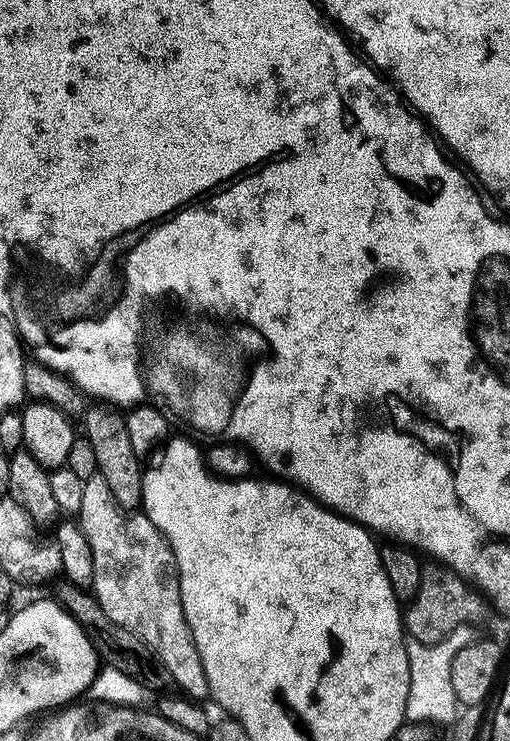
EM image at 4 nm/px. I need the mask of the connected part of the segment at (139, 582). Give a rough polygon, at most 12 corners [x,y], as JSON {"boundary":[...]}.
{"boundary":[[85,480],[78,525],[106,618],[195,702],[210,682],[180,567],[143,511]]}

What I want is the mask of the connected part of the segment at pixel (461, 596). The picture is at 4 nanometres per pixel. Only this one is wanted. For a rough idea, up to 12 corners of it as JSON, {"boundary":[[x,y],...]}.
{"boundary":[[425,567],[406,632],[427,645],[494,616],[458,573]]}

